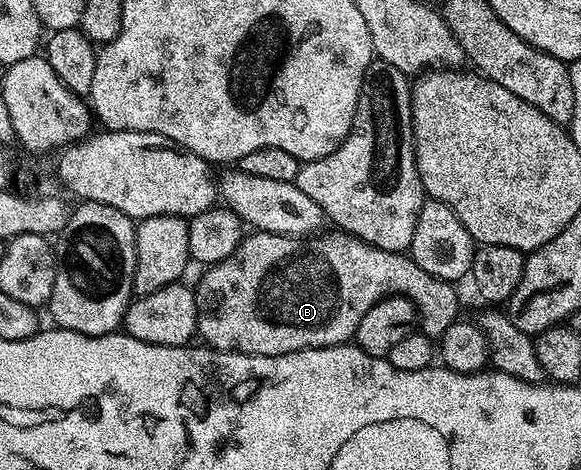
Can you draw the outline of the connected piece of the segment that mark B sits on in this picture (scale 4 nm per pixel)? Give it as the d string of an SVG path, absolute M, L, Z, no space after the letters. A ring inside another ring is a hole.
M254 231L247 234L240 241L232 254L224 257L224 261L211 263L205 268L206 271L199 277L198 283L194 287L196 297L196 309L198 310L197 334L202 335L201 342L205 346L213 347L216 351L235 351L245 355L287 355L293 351L306 351L309 347L340 347L349 344L357 336L360 317L372 309L380 300L387 299L390 295L402 295L405 299L411 299L418 310L420 320L420 330L423 335L427 335L435 341L441 340L442 335L450 325L458 322L460 312L458 312L458 291L453 282L449 279L432 277L432 273L424 273L420 265L411 259L409 254L396 251L385 251L376 249L371 243L366 243L363 239L355 239L353 235L345 233L335 234L335 239L318 239L322 237L295 237L293 235L277 235L267 231Z

